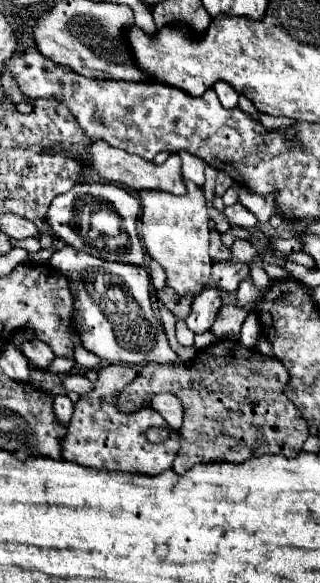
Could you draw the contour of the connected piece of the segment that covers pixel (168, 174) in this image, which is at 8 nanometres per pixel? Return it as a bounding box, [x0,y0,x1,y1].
[84,141,186,195]

